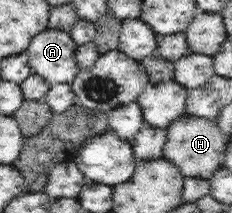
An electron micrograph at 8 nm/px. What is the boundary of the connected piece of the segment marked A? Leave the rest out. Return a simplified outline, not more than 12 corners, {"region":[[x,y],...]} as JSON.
{"region":[[47,28],[26,49],[31,71],[50,85],[79,71],[68,31]]}

